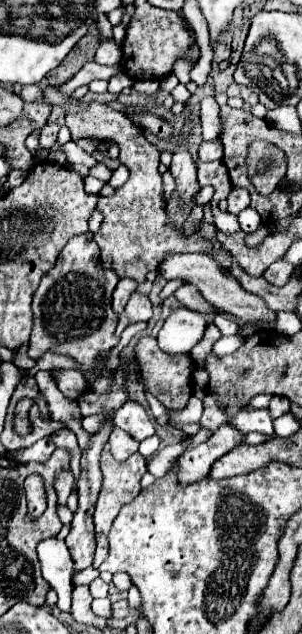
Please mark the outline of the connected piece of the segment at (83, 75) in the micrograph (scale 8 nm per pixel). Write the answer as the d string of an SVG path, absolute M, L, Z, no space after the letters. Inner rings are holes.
M86 63L78 73L76 73L76 77L72 77L70 79L70 83L66 83L64 87L60 87L60 91L64 91L66 95L72 95L74 93L74 89L76 87L80 87L80 85L88 85L90 81L94 81L94 79L110 79L110 77L114 77L114 75L118 75L120 73L120 63L116 63L116 65L112 65L112 67L106 67L106 65L98 65L98 63Z

